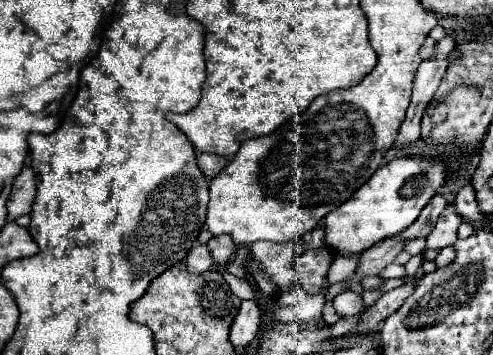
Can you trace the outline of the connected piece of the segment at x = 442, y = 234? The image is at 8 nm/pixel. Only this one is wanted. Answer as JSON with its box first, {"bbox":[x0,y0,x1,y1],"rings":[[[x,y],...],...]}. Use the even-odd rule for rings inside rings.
{"bbox":[426,211,462,249],"rings":[[[444,211],[438,217],[436,227],[432,229],[432,233],[426,237],[426,249],[442,249],[448,245],[456,243],[456,231],[462,223],[462,217],[454,211]]]}

